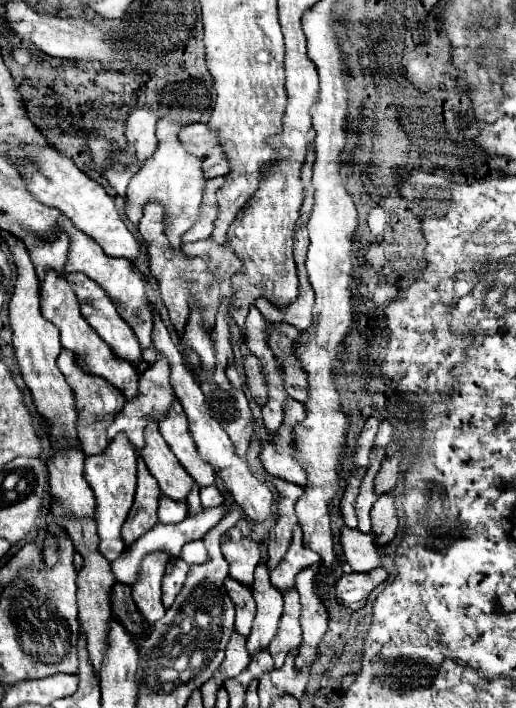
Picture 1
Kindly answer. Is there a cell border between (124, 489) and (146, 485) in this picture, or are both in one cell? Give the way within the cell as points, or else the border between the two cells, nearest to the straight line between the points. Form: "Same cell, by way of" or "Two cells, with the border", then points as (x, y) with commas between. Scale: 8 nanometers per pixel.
Two cells, with the border (126, 548), (123, 538), (121, 537), (121, 529), (123, 523), (127, 520), (131, 507), (134, 503), (134, 496), (137, 486), (138, 456)

